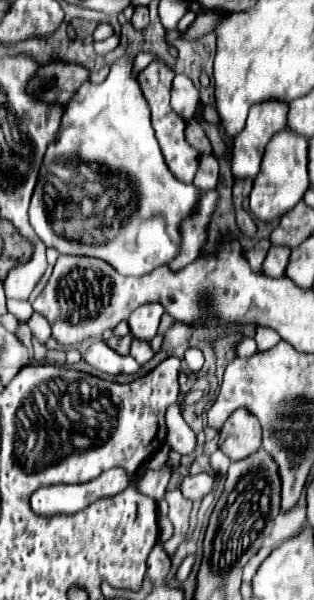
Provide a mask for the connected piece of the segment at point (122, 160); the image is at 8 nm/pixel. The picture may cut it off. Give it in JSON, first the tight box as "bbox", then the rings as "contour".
{"bbox":[29,56,201,276],"contour":[[[131,56],[117,58],[111,64],[111,72],[105,82],[85,82],[67,102],[57,138],[53,144],[49,144],[45,162],[69,162],[71,156],[77,156],[77,160],[83,156],[83,160],[99,160],[99,164],[127,168],[127,172],[139,180],[139,212],[135,212],[135,220],[129,220],[127,228],[123,228],[123,232],[119,232],[117,240],[111,240],[111,244],[103,244],[103,248],[83,248],[83,244],[63,240],[63,236],[55,236],[55,232],[51,232],[51,224],[47,224],[47,212],[43,208],[43,188],[35,186],[29,206],[29,222],[45,246],[55,248],[59,254],[101,258],[125,276],[143,276],[157,266],[169,264],[179,250],[179,224],[183,218],[187,218],[187,212],[195,210],[201,192],[193,184],[175,180],[163,162],[151,126],[151,112],[139,88],[137,74],[133,72]]]}

